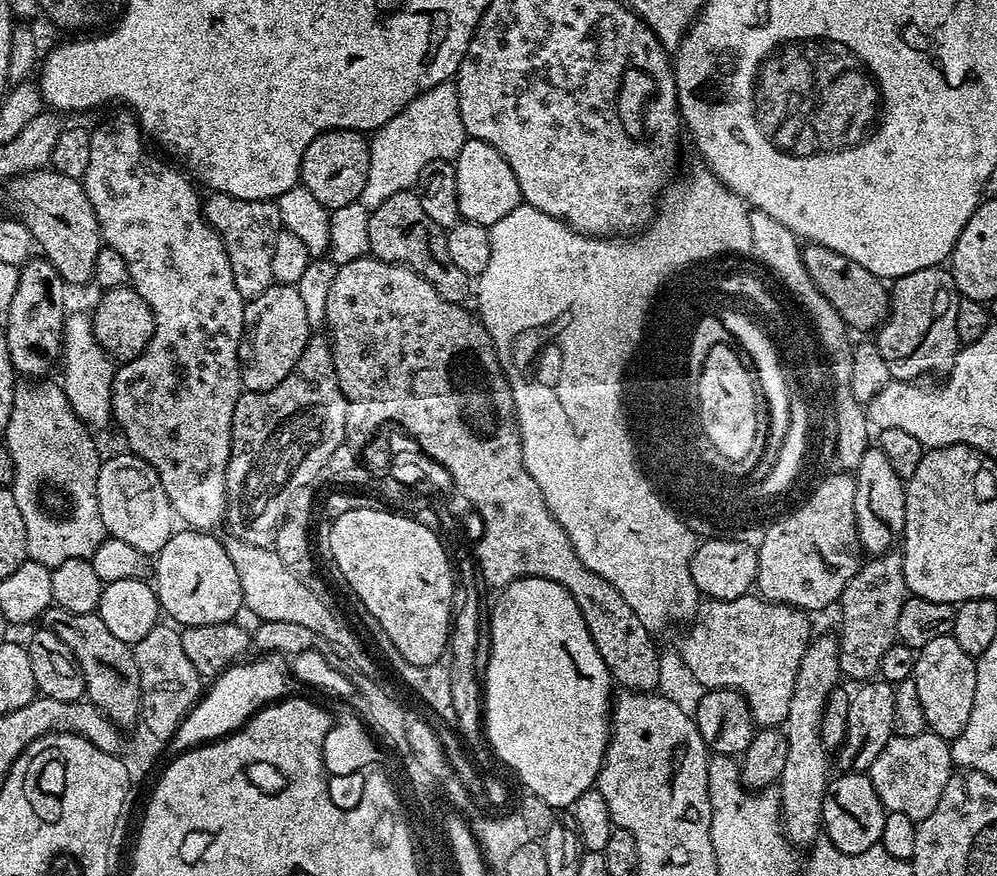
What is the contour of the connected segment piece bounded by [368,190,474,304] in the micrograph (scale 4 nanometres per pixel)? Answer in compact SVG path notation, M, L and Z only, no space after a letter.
M409 190L390 194L382 206L369 211L369 248L371 255L382 262L405 264L410 270L422 274L446 302L464 304L473 295L473 281L450 259L450 249L446 246L448 237L446 229L438 226L422 210L422 202L418 202L415 191Z

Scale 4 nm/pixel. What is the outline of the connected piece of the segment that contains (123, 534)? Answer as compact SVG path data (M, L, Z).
M111 456L101 463L98 474L98 511L102 513L104 531L108 536L122 538L122 542L155 557L162 550L162 546L170 542L172 533L178 528L177 514L170 506L170 498L166 498L166 490L162 490L162 478L158 478L154 466L146 463L141 456Z

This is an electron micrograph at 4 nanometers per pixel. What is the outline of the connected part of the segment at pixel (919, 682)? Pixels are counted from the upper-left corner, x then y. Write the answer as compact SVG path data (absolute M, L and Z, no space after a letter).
M953 636L934 638L934 642L926 642L916 653L916 665L912 671L914 686L918 689L918 702L922 702L922 714L926 714L927 731L938 734L946 741L958 739L962 730L966 730L966 722L970 722L970 710L974 710L974 686L976 685L976 662L973 656L966 654L962 646Z

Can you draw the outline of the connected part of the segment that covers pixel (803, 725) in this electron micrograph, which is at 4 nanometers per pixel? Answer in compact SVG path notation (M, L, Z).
M835 635L820 636L809 643L798 670L798 682L794 682L794 693L790 700L790 711L784 723L787 738L786 763L778 781L781 806L781 823L785 836L796 846L811 845L822 828L822 802L828 788L830 773L830 750L822 742L822 714L825 713L829 694L837 691L840 670L840 646Z

